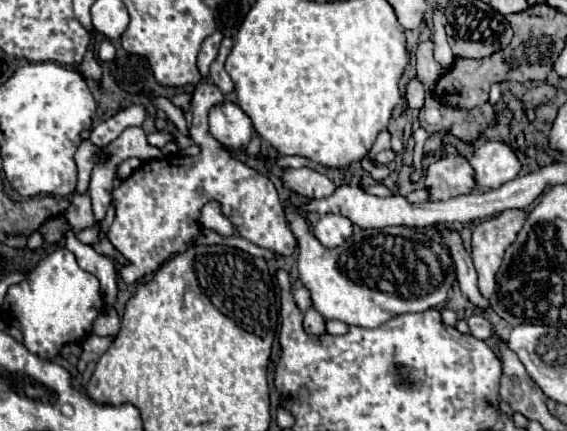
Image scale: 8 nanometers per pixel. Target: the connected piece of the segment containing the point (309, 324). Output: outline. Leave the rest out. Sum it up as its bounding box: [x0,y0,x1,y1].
[303,308,325,336]

